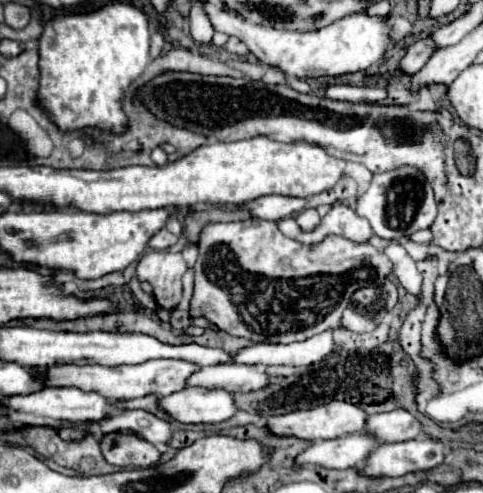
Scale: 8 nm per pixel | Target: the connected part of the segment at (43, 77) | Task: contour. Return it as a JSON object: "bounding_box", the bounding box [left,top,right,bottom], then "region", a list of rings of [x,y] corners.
{"bounding_box":[40,1,150,133],"region":[[[110,1],[92,13],[58,15],[44,25],[40,37],[40,105],[50,113],[56,125],[64,131],[82,127],[100,127],[104,131],[122,133],[126,129],[126,115],[120,109],[120,99],[128,85],[144,71],[150,61],[150,31],[148,17],[142,9],[128,1]]]}

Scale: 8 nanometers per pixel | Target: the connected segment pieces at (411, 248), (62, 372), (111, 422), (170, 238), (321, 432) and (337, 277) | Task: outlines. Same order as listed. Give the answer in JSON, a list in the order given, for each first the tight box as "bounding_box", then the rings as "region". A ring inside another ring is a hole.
[{"bounding_box":[398,237,442,259],"region":[[[402,237],[402,239],[398,239],[398,243],[408,251],[408,255],[412,257],[412,259],[420,259],[420,257],[426,257],[428,253],[432,253],[432,255],[438,255],[438,253],[442,253],[442,249],[440,247],[436,247],[436,245],[418,245],[418,243],[414,243],[412,239],[408,239],[408,237]]]},{"bounding_box":[48,359,200,399],"region":[[[156,359],[156,361],[146,361],[142,365],[118,365],[118,367],[54,365],[54,367],[48,367],[48,373],[52,373],[52,377],[56,377],[56,387],[78,387],[84,391],[104,393],[104,397],[112,397],[112,399],[136,399],[136,397],[144,397],[144,395],[166,397],[176,391],[182,391],[188,387],[190,375],[194,375],[198,369],[200,367],[190,361]]]},{"bounding_box":[100,411,172,445],"region":[[[122,411],[108,417],[108,421],[100,421],[100,425],[104,433],[116,429],[140,433],[140,437],[152,441],[154,445],[166,445],[172,439],[172,425],[166,419],[160,419],[148,411]]]},{"bounding_box":[148,229,180,249],"region":[[[160,229],[160,231],[148,241],[148,247],[152,247],[152,249],[168,249],[168,247],[176,245],[178,239],[180,239],[178,235],[174,235],[174,233],[166,231],[166,229]]]},{"bounding_box":[268,401,368,441],"region":[[[330,401],[324,405],[312,407],[312,409],[298,409],[292,413],[270,416],[268,417],[268,427],[276,435],[296,435],[300,439],[318,441],[318,439],[336,439],[342,435],[360,433],[366,429],[366,419],[368,419],[368,413],[364,409],[360,409],[358,405],[346,403],[346,401]]]},{"bounding_box":[190,217,392,343],"region":[[[258,217],[232,223],[208,223],[198,237],[190,319],[204,317],[220,331],[254,343],[294,343],[326,329],[336,329],[352,293],[364,285],[382,285],[390,271],[392,263],[370,243],[356,243],[346,237],[330,235],[320,243],[306,245],[280,233],[274,221]]]}]

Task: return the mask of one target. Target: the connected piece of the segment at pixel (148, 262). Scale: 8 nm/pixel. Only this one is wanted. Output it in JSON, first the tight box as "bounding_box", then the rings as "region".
{"bounding_box":[138,251,186,309],"region":[[[150,251],[138,259],[138,279],[148,281],[162,309],[174,309],[182,299],[182,275],[186,263],[180,253]]]}

